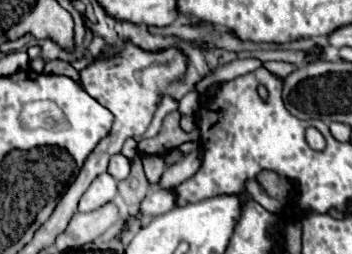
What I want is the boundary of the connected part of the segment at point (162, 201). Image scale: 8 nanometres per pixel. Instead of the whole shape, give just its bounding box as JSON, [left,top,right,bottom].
[140,187,176,215]

